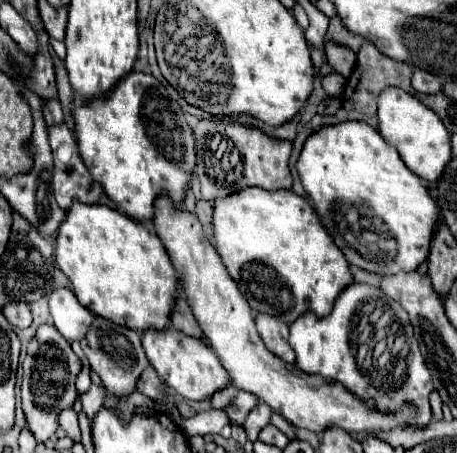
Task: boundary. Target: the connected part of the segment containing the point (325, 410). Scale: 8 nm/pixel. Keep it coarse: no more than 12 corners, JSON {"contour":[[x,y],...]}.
{"contour":[[161,195],[155,231],[237,389],[295,427],[391,431],[341,383],[267,351],[199,219]]}

